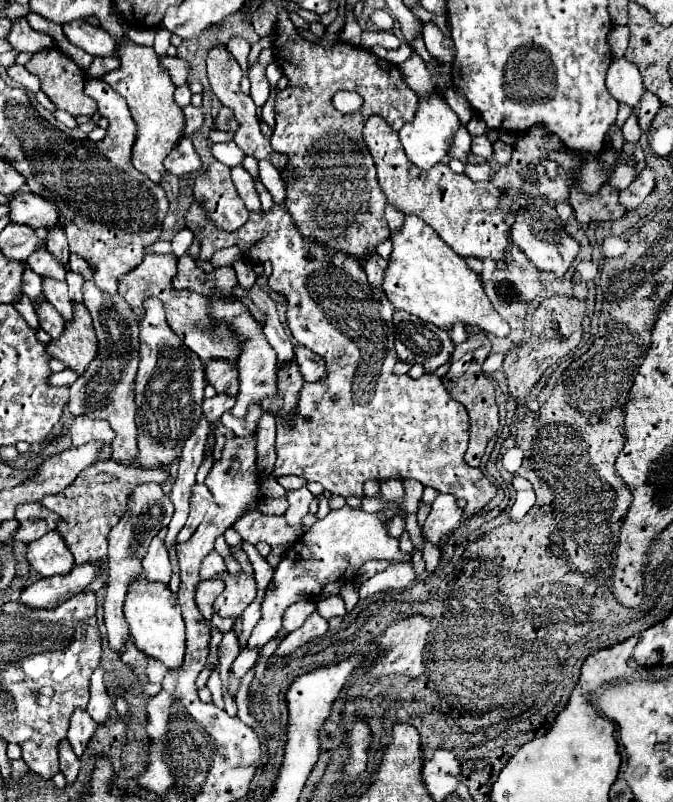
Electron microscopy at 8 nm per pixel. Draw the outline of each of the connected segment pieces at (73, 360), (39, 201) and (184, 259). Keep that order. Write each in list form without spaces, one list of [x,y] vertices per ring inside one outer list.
[[[73,302],[73,318],[65,322],[63,334],[47,344],[47,352],[79,374],[83,374],[87,364],[97,356],[97,338],[89,310],[83,304]]]
[[[17,194],[9,200],[9,220],[13,224],[29,226],[29,228],[43,228],[57,224],[57,208],[35,194]]]
[[[181,256],[177,266],[179,266],[179,272],[171,282],[175,290],[189,290],[203,296],[209,296],[213,292],[215,280],[209,274],[205,274],[201,268],[197,268],[191,256]]]

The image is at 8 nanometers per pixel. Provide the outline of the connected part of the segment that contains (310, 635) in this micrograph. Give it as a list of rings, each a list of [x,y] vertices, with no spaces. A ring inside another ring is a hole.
[[[313,612],[313,614],[305,620],[305,624],[303,624],[301,628],[297,628],[297,630],[291,632],[291,634],[287,634],[287,638],[279,644],[279,648],[275,650],[275,654],[269,658],[267,666],[275,664],[277,658],[293,652],[295,648],[299,648],[299,646],[303,646],[303,644],[307,644],[307,642],[311,642],[311,640],[321,638],[325,632],[327,632],[327,620],[325,620],[323,616],[319,616],[319,612]]]

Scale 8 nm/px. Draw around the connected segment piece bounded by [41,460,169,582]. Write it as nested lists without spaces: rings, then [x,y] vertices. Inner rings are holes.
[[[97,460],[89,468],[85,468],[73,484],[69,484],[63,492],[55,496],[45,496],[41,504],[47,510],[53,510],[59,516],[57,532],[65,540],[73,560],[77,566],[95,564],[99,572],[95,578],[107,582],[107,532],[117,524],[119,516],[123,516],[123,508],[127,506],[127,492],[141,482],[159,482],[169,480],[169,472],[165,470],[143,470],[143,468],[123,468],[113,460]]]

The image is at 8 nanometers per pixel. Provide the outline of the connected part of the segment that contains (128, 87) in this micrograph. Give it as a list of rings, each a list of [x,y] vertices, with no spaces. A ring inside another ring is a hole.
[[[123,38],[117,44],[117,50],[119,50],[117,56],[121,60],[121,66],[113,72],[107,72],[101,80],[105,80],[107,84],[111,84],[115,90],[119,90],[123,94],[123,98],[127,100],[127,106],[133,114],[133,120],[137,124],[137,138],[135,138],[133,156],[131,156],[133,166],[139,172],[143,172],[147,178],[151,178],[153,182],[159,184],[161,172],[165,170],[163,160],[173,150],[173,146],[179,142],[181,130],[183,130],[183,110],[173,100],[173,92],[177,86],[173,84],[169,72],[165,68],[161,68],[161,58],[153,50],[153,46],[135,44],[127,38]]]

